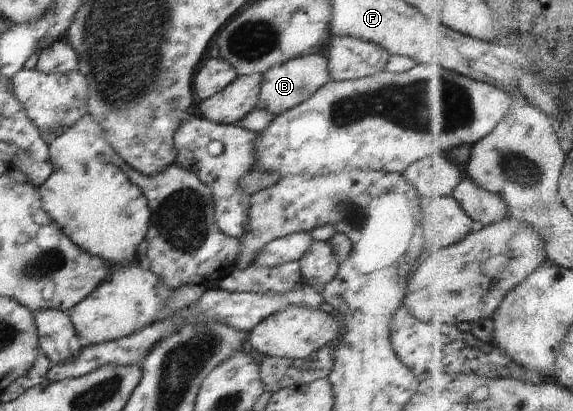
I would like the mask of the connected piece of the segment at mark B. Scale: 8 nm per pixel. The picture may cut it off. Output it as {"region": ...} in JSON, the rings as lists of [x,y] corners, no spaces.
{"region":[[[321,52],[300,56],[287,62],[273,65],[263,74],[256,108],[275,116],[283,114],[285,111],[305,102],[331,80],[332,78],[328,71],[328,59]]]}

